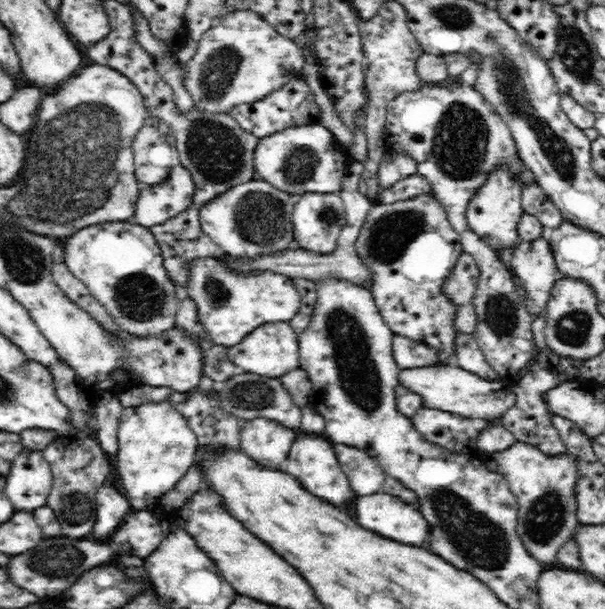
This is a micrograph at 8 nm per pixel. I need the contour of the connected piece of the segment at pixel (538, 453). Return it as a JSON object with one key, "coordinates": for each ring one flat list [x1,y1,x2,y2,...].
{"coordinates":[[516,440,510,447,501,452,492,453,486,463,490,471,500,473,508,481,512,493,518,500,518,536,522,538,524,546,538,561,553,566,554,556,558,548,566,541,570,541,573,531,580,525,578,517,578,481,580,481,580,458,572,452,548,454,539,446,526,441]]}

